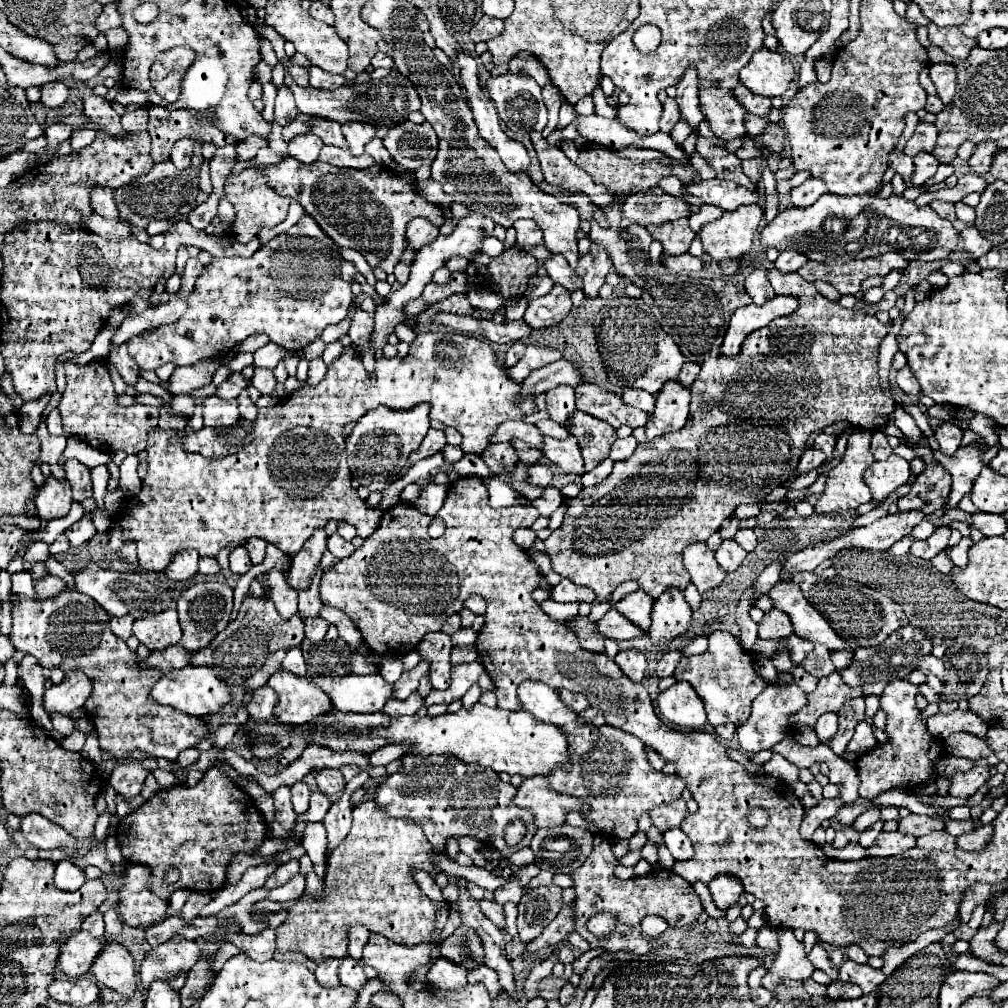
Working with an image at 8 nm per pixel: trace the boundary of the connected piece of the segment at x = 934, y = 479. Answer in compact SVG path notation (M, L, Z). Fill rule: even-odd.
M922 437L922 441L916 443L916 445L910 445L908 441L904 441L904 443L916 451L916 455L924 461L926 467L916 477L916 483L912 485L912 491L898 501L898 509L902 513L904 511L922 511L924 515L932 515L946 505L948 495L950 495L952 477L934 459L934 453L932 453L926 437Z

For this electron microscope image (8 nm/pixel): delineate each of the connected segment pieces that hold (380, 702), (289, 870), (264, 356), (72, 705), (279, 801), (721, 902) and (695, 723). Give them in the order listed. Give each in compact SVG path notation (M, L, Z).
M378 673L374 675L306 675L316 687L320 687L334 703L338 711L352 713L376 713L384 709L384 703L394 697L390 683Z
M290 859L288 863L278 865L278 869L274 871L274 875L268 877L268 881L266 881L266 889L274 889L274 887L284 885L288 879L292 879L292 877L298 873L298 869L300 869L298 859Z
M268 343L254 353L254 367L274 369L284 359L284 355L286 355L286 349L282 349L276 343Z
M68 673L62 683L52 685L44 691L42 707L46 713L62 713L68 715L84 705L90 697L92 685L84 673Z
M280 787L278 791L274 791L274 809L276 809L276 817L272 823L268 823L272 839L292 839L296 813L292 811L288 787Z
M716 877L714 881L708 883L708 889L718 909L728 909L744 893L742 883L736 877Z
M676 681L670 689L662 691L658 697L658 709L664 719L672 721L678 727L698 729L706 723L704 701L686 681Z

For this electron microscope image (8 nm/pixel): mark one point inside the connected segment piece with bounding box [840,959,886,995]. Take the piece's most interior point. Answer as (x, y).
(867, 978)

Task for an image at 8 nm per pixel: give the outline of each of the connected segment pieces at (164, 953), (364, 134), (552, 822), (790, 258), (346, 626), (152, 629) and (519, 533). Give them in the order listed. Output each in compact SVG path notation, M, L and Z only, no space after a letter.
M178 935L166 943L150 949L148 957L142 961L142 965L138 969L142 987L144 987L142 999L146 999L146 991L150 989L152 981L162 979L168 983L178 973L190 971L199 957L200 949L196 941L189 941Z
M346 123L342 125L342 133L348 141L348 147L354 155L364 153L364 145L374 137L376 127L370 123Z
M544 777L524 779L518 787L518 797L514 797L514 803L536 815L538 829L564 825L568 811L584 813L590 809L590 805L582 799L554 791Z
M782 251L778 255L778 259L772 263L780 273L796 273L802 265L806 265L808 259L802 257L802 253L794 253L794 251Z
M322 605L322 613L320 613L330 625L334 625L338 629L340 639L344 639L344 643L348 645L348 649L358 649L362 643L362 637L358 633L358 629L354 629L354 623L346 617L346 613L342 613L340 609L330 609L328 605Z
M168 609L164 613L154 615L154 617L136 619L132 633L150 651L162 651L170 645L176 645L182 637L182 629L178 623L176 609Z
M516 529L514 531L514 541L522 549L530 549L532 543L534 543L534 539L536 539L536 533L532 529Z

